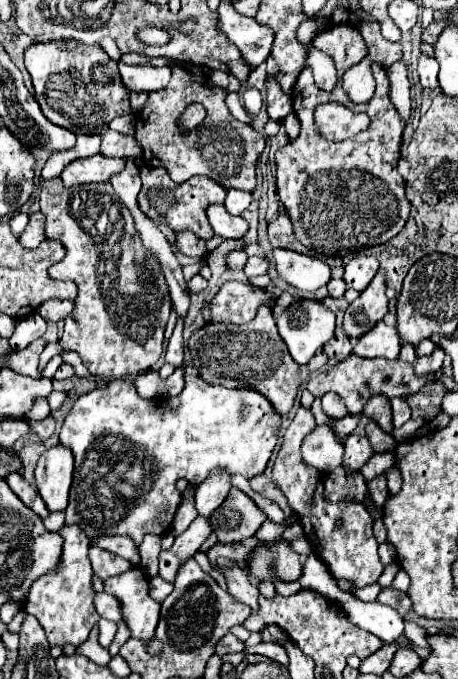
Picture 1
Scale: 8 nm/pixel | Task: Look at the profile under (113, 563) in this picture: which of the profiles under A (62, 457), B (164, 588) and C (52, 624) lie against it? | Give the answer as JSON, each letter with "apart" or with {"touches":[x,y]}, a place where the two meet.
{"A":"apart","B":"apart","C":{"touches":[90,560]}}

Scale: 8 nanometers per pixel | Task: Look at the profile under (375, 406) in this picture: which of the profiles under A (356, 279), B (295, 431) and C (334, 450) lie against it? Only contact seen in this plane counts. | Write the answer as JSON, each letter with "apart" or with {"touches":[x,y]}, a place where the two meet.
{"A":"apart","B":"apart","C":"apart"}

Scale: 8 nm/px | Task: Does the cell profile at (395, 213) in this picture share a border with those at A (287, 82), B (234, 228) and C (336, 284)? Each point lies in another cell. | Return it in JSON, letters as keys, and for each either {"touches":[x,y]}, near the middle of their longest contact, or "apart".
{"A":{"touches":[295,83]},"B":"apart","C":"apart"}

